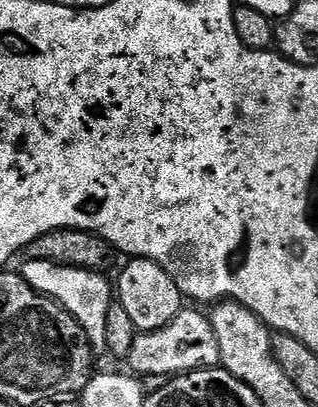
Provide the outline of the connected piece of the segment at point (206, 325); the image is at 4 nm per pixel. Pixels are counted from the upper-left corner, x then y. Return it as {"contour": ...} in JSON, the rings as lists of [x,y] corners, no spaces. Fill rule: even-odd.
{"contour":[[[183,309],[163,329],[143,331],[136,336],[127,358],[128,370],[134,376],[181,375],[191,371],[204,371],[218,366],[221,354],[217,348],[215,329],[204,310]],[[202,311],[202,312],[201,312]]]}

